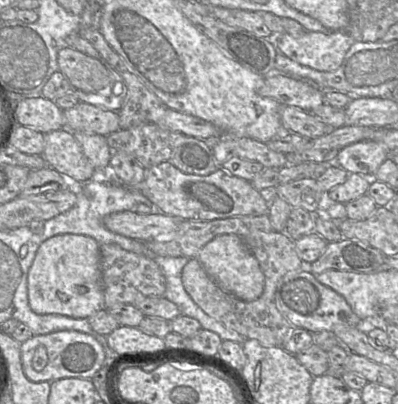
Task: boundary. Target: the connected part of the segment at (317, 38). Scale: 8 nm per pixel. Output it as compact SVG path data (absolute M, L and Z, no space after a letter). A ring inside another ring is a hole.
M330 31L327 34L306 32L301 37L293 37L288 33L283 33L275 37L276 54L278 47L278 50L292 61L322 72L333 72L337 70L341 66L350 47L356 42L345 31Z

